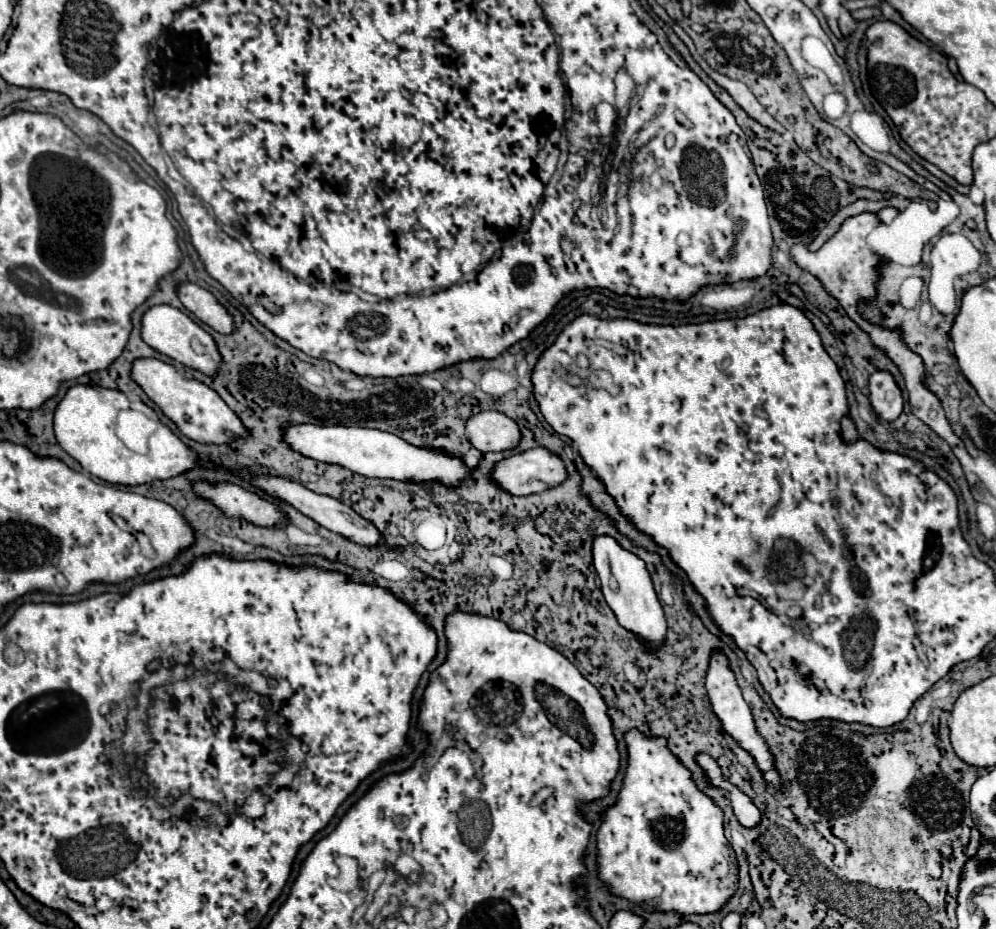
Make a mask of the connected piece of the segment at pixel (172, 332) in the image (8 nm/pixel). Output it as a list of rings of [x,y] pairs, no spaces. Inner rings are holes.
[[[161,304],[149,308],[143,318],[141,318],[141,338],[145,344],[149,344],[153,350],[189,366],[205,374],[215,374],[219,368],[219,352],[215,350],[215,340],[201,328],[197,326],[185,312]]]

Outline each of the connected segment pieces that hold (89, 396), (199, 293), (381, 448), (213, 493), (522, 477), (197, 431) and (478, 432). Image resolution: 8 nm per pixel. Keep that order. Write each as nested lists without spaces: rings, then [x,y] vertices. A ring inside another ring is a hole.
[[[75,384],[71,386],[63,400],[57,404],[55,408],[55,416],[53,416],[53,428],[55,428],[55,436],[59,446],[71,456],[75,458],[83,470],[87,470],[89,474],[109,482],[109,484],[123,484],[123,486],[139,486],[139,484],[149,484],[155,480],[167,480],[179,474],[185,474],[197,466],[201,468],[221,468],[217,462],[213,460],[203,460],[199,458],[197,452],[193,452],[179,436],[175,436],[171,432],[169,426],[165,426],[163,422],[159,422],[159,416],[155,414],[153,408],[149,408],[147,404],[143,404],[141,400],[137,402],[129,402],[129,398],[119,392],[119,390],[111,390],[111,388],[103,388],[103,386],[91,386],[91,384]],[[121,410],[139,410],[145,416],[149,416],[151,420],[157,422],[159,430],[163,430],[161,434],[157,432],[151,440],[151,446],[163,446],[157,450],[151,450],[147,454],[137,454],[131,452],[115,434],[117,430],[117,416]]]
[[[191,282],[177,284],[177,292],[179,292],[181,304],[189,312],[193,312],[201,322],[209,324],[213,330],[217,330],[221,334],[231,332],[233,320],[225,312],[225,308],[217,304],[217,300],[215,300],[215,296],[211,292],[207,292],[205,288],[201,288],[197,284],[191,284]]]
[[[287,424],[283,428],[283,442],[313,460],[325,464],[343,466],[355,474],[367,478],[393,478],[393,480],[439,480],[445,486],[457,486],[469,472],[469,468],[459,460],[443,452],[415,448],[403,442],[399,436],[371,430],[371,428],[353,428],[353,426],[315,426],[315,424]]]
[[[197,482],[195,492],[211,500],[231,518],[245,518],[247,522],[257,526],[275,526],[285,522],[283,514],[279,514],[279,506],[259,498],[255,492],[243,490],[237,484],[225,482],[219,486],[207,486],[207,482]]]
[[[531,448],[495,462],[491,480],[511,496],[529,496],[567,478],[563,462],[545,448]]]
[[[137,358],[131,366],[131,380],[143,388],[143,392],[165,412],[167,418],[177,424],[187,438],[203,444],[223,444],[243,436],[243,424],[235,418],[219,394],[195,378],[181,376],[171,364],[155,358]]]
[[[483,410],[467,420],[467,438],[479,452],[503,452],[517,446],[517,424],[497,410]]]

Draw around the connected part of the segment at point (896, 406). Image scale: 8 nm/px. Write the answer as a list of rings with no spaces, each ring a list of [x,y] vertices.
[[[887,370],[871,374],[869,400],[883,422],[893,422],[903,412],[903,392]]]

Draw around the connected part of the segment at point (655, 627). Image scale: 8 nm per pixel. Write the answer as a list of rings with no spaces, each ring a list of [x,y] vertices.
[[[597,536],[593,542],[593,562],[597,576],[601,580],[601,592],[617,616],[617,622],[635,634],[635,638],[649,650],[657,652],[667,634],[667,622],[663,616],[663,608],[657,600],[657,594],[653,590],[649,572],[645,568],[645,562],[639,560],[635,554],[623,550],[613,538],[609,536]]]

